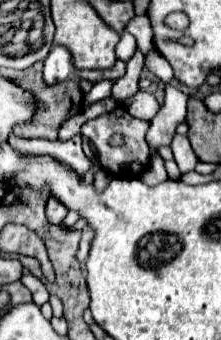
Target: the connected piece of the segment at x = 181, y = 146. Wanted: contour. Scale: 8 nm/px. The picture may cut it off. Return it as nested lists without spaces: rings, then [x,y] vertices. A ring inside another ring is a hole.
[[[175,134],[173,142],[171,142],[171,150],[175,154],[175,162],[179,164],[181,172],[191,172],[197,164],[197,156],[189,144],[189,140],[181,134]]]

